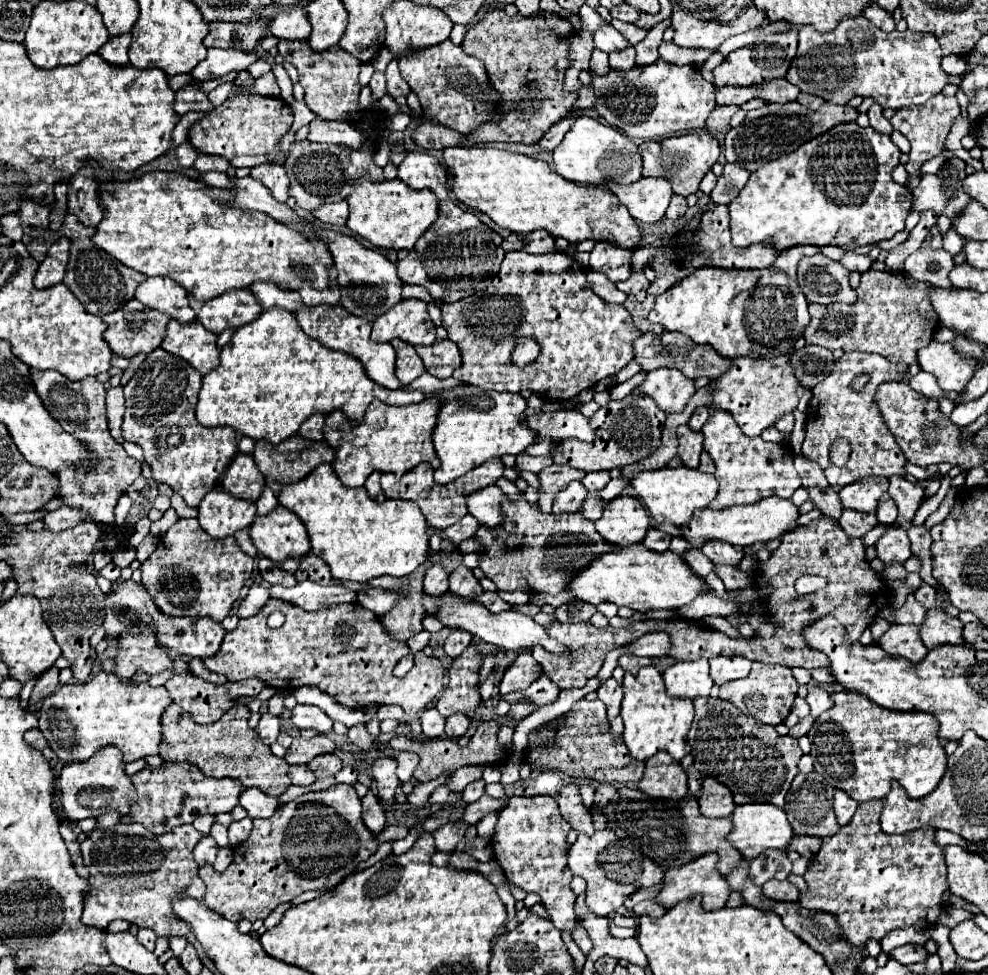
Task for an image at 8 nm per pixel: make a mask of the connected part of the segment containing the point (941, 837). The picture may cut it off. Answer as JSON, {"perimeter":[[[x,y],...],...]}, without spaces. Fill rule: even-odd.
{"perimeter":[[[935,831],[935,841],[939,843],[939,847],[945,847],[945,845],[963,845],[965,847],[965,841],[951,831]]]}

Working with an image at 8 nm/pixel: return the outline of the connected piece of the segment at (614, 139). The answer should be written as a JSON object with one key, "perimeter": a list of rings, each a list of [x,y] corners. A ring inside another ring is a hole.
{"perimeter":[[[583,115],[575,121],[575,125],[567,131],[559,147],[553,151],[555,169],[561,177],[573,183],[585,185],[605,185],[607,181],[615,183],[633,183],[641,179],[641,153],[639,147],[623,135],[619,129],[599,123],[597,119]]]}

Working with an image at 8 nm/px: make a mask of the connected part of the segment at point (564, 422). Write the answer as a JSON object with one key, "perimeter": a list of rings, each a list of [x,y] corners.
{"perimeter":[[[559,409],[551,413],[537,413],[527,417],[527,425],[535,429],[541,437],[549,437],[555,441],[575,437],[591,443],[595,439],[587,417],[583,417],[579,409]]]}

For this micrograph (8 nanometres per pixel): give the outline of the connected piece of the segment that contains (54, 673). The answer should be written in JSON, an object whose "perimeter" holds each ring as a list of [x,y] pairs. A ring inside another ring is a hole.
{"perimeter":[[[51,667],[49,671],[45,671],[39,679],[37,679],[37,685],[33,687],[33,693],[31,693],[31,699],[29,699],[29,705],[37,705],[41,699],[45,699],[47,695],[55,693],[57,691],[57,685],[59,685],[59,669],[57,667]]]}

